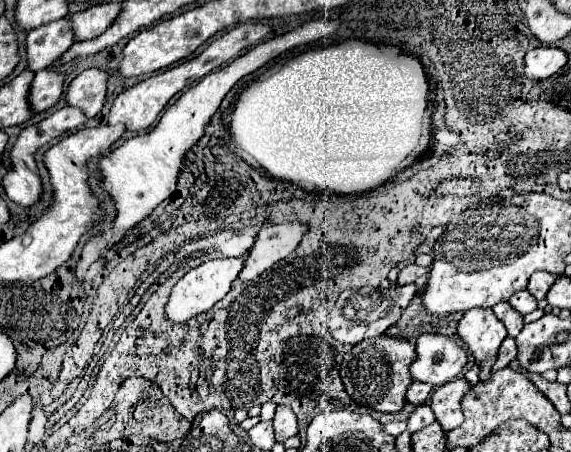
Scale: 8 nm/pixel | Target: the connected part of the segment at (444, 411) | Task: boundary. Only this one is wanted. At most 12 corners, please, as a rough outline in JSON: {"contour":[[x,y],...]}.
{"contour":[[461,375],[431,397],[437,423],[451,431],[463,423],[461,399],[471,383]]}

